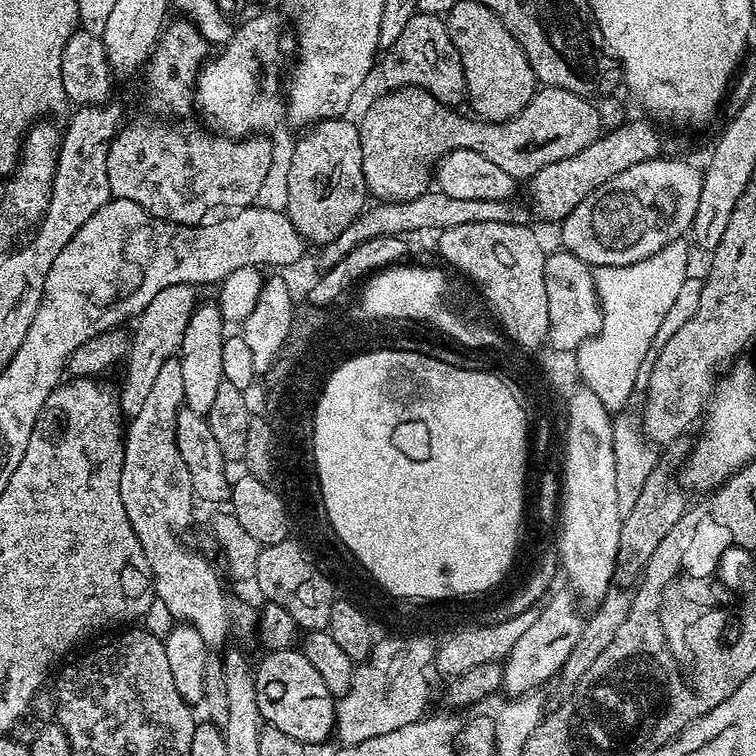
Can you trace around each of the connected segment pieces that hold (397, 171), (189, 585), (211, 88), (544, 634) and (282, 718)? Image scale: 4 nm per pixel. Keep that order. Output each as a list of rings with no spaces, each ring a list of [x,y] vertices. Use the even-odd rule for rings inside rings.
[[[541,87],[523,111],[514,118],[499,122],[489,122],[471,115],[462,116],[456,112],[458,110],[455,107],[443,104],[434,98],[434,94],[421,88],[393,88],[385,93],[358,120],[362,142],[362,174],[366,178],[369,193],[373,197],[377,196],[375,199],[380,202],[402,203],[429,191],[434,180],[434,166],[454,150],[474,150],[482,154],[482,158],[494,162],[517,182],[528,182],[543,167],[578,154],[602,135],[602,121],[597,105],[589,97],[561,88]]]
[[[173,358],[163,363],[162,370],[159,371],[151,387],[150,394],[143,403],[142,410],[131,417],[130,423],[127,425],[124,435],[124,461],[122,462],[122,482],[120,483],[120,493],[122,494],[122,506],[126,506],[126,518],[130,518],[130,522],[134,526],[134,534],[138,534],[138,542],[142,542],[142,551],[146,554],[146,562],[150,562],[150,574],[152,575],[152,590],[157,601],[164,603],[164,608],[173,616],[173,621],[192,624],[193,628],[205,640],[207,647],[212,650],[220,650],[229,643],[228,635],[232,632],[232,627],[236,624],[236,632],[240,636],[253,635],[254,629],[258,624],[258,612],[254,607],[243,604],[240,600],[231,600],[227,596],[223,584],[220,582],[220,576],[216,573],[216,568],[203,556],[200,552],[188,548],[188,544],[184,541],[184,535],[188,532],[188,527],[192,524],[192,500],[194,501],[194,493],[192,491],[192,479],[190,478],[190,470],[186,470],[186,462],[182,460],[182,454],[178,454],[178,442],[176,441],[176,419],[180,414],[181,408],[184,407],[184,383],[182,383],[182,362],[178,358]]]
[[[260,12],[244,25],[237,27],[229,44],[219,49],[220,54],[209,59],[200,70],[194,89],[194,104],[204,115],[203,123],[215,133],[233,138],[253,134],[272,134],[286,120],[286,92],[282,87],[280,67],[284,64],[284,20],[276,12]]]
[[[568,590],[555,592],[543,601],[544,609],[536,612],[534,622],[526,629],[526,634],[522,634],[518,642],[514,642],[514,650],[510,650],[510,654],[503,661],[503,691],[509,697],[535,693],[538,690],[536,688],[551,676],[552,679],[559,677],[566,658],[570,658],[570,650],[574,650],[574,645],[582,634],[585,617],[580,616],[579,610],[576,609],[577,597]]]
[[[296,648],[268,652],[265,657],[254,668],[261,721],[290,734],[290,738],[298,738],[298,742],[306,746],[320,744],[327,736],[331,737],[336,727],[337,697],[326,690],[326,682],[322,682],[322,674],[310,666],[310,658]]]

